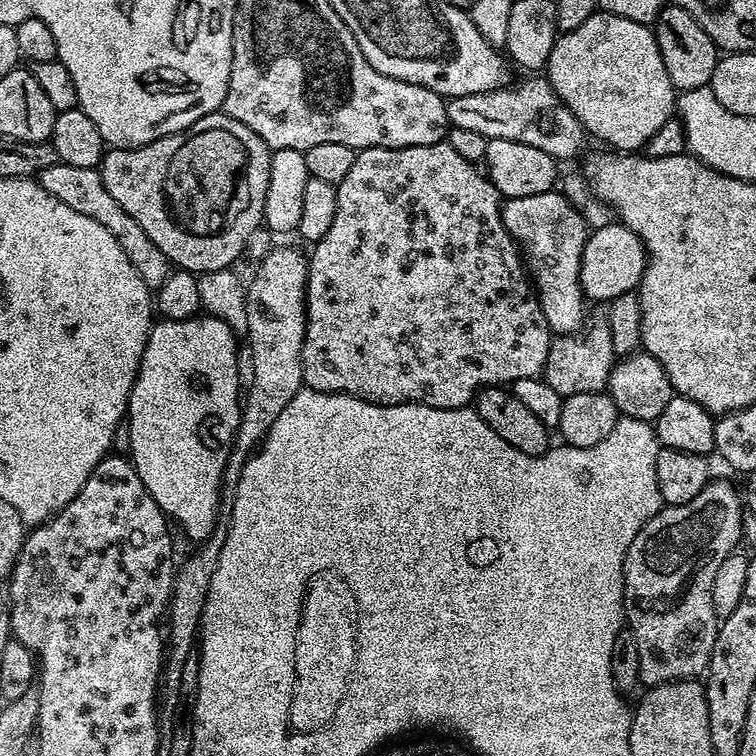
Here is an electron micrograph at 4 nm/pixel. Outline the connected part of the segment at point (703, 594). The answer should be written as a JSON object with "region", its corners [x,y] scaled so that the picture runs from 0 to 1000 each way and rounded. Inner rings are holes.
{"region":[[[942,632],[938,634],[937,642],[929,649],[918,659],[913,659],[913,664],[874,671],[872,680],[860,685],[854,690],[854,696],[849,696],[849,701],[844,701],[839,717],[833,717],[833,728],[828,733],[828,743],[825,745],[825,813],[828,816],[828,831],[843,845],[844,866],[848,877],[845,896],[848,906],[866,907],[880,905],[886,899],[921,897],[935,885],[937,872],[944,860],[944,844],[950,829],[950,816],[944,807],[944,791],[942,790],[944,758],[948,757],[950,749],[955,749],[955,743],[960,743],[963,735],[975,729],[974,718],[979,720],[984,708],[983,690],[985,681],[987,672],[981,665],[981,656],[975,642],[972,646],[963,635]]]}

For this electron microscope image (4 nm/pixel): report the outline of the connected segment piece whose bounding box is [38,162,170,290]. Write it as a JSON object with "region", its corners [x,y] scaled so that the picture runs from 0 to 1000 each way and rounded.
{"region":[[[77,214],[66,220],[66,225],[53,228],[50,242],[56,251],[61,251],[61,257],[71,257],[77,267],[87,267],[93,278],[103,278],[114,283],[114,288],[124,288],[130,299],[140,299],[140,304],[151,310],[156,325],[161,325],[167,341],[172,341],[172,352],[183,357],[183,368],[188,368],[188,373],[193,373],[198,384],[209,382],[214,373],[220,373],[225,358],[220,336],[214,336],[214,331],[209,331],[209,325],[204,325],[204,320],[193,312],[193,304],[188,304],[188,299],[183,299],[183,294],[177,294],[177,288],[172,288],[172,283],[167,283],[167,278],[161,278],[156,267],[151,267],[151,261],[147,259],[146,251],[140,251],[127,222],[93,220]]]}

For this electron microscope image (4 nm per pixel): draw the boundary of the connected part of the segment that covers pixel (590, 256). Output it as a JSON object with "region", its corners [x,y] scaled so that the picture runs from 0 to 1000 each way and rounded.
{"region":[[[817,294],[808,295],[779,306],[767,337],[767,385],[779,398],[808,399],[825,386],[845,382],[852,361],[854,335],[844,310]]]}

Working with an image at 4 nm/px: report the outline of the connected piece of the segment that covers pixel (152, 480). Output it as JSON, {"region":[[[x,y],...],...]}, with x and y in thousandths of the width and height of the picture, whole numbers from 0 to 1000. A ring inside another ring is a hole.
{"region":[[[266,415],[257,423],[218,423],[202,427],[201,440],[196,444],[193,463],[188,468],[185,488],[180,504],[175,508],[172,526],[169,528],[169,549],[167,552],[167,571],[169,566],[169,593],[172,607],[180,619],[183,632],[193,643],[196,652],[204,659],[206,668],[218,676],[218,681],[238,692],[238,698],[254,714],[267,714],[280,704],[286,693],[286,665],[291,661],[291,628],[296,619],[303,618],[304,598],[308,582],[312,581],[312,566],[317,561],[320,544],[320,508],[317,513],[317,481],[312,478],[312,444],[313,440],[304,430],[296,429],[287,418]]]}

